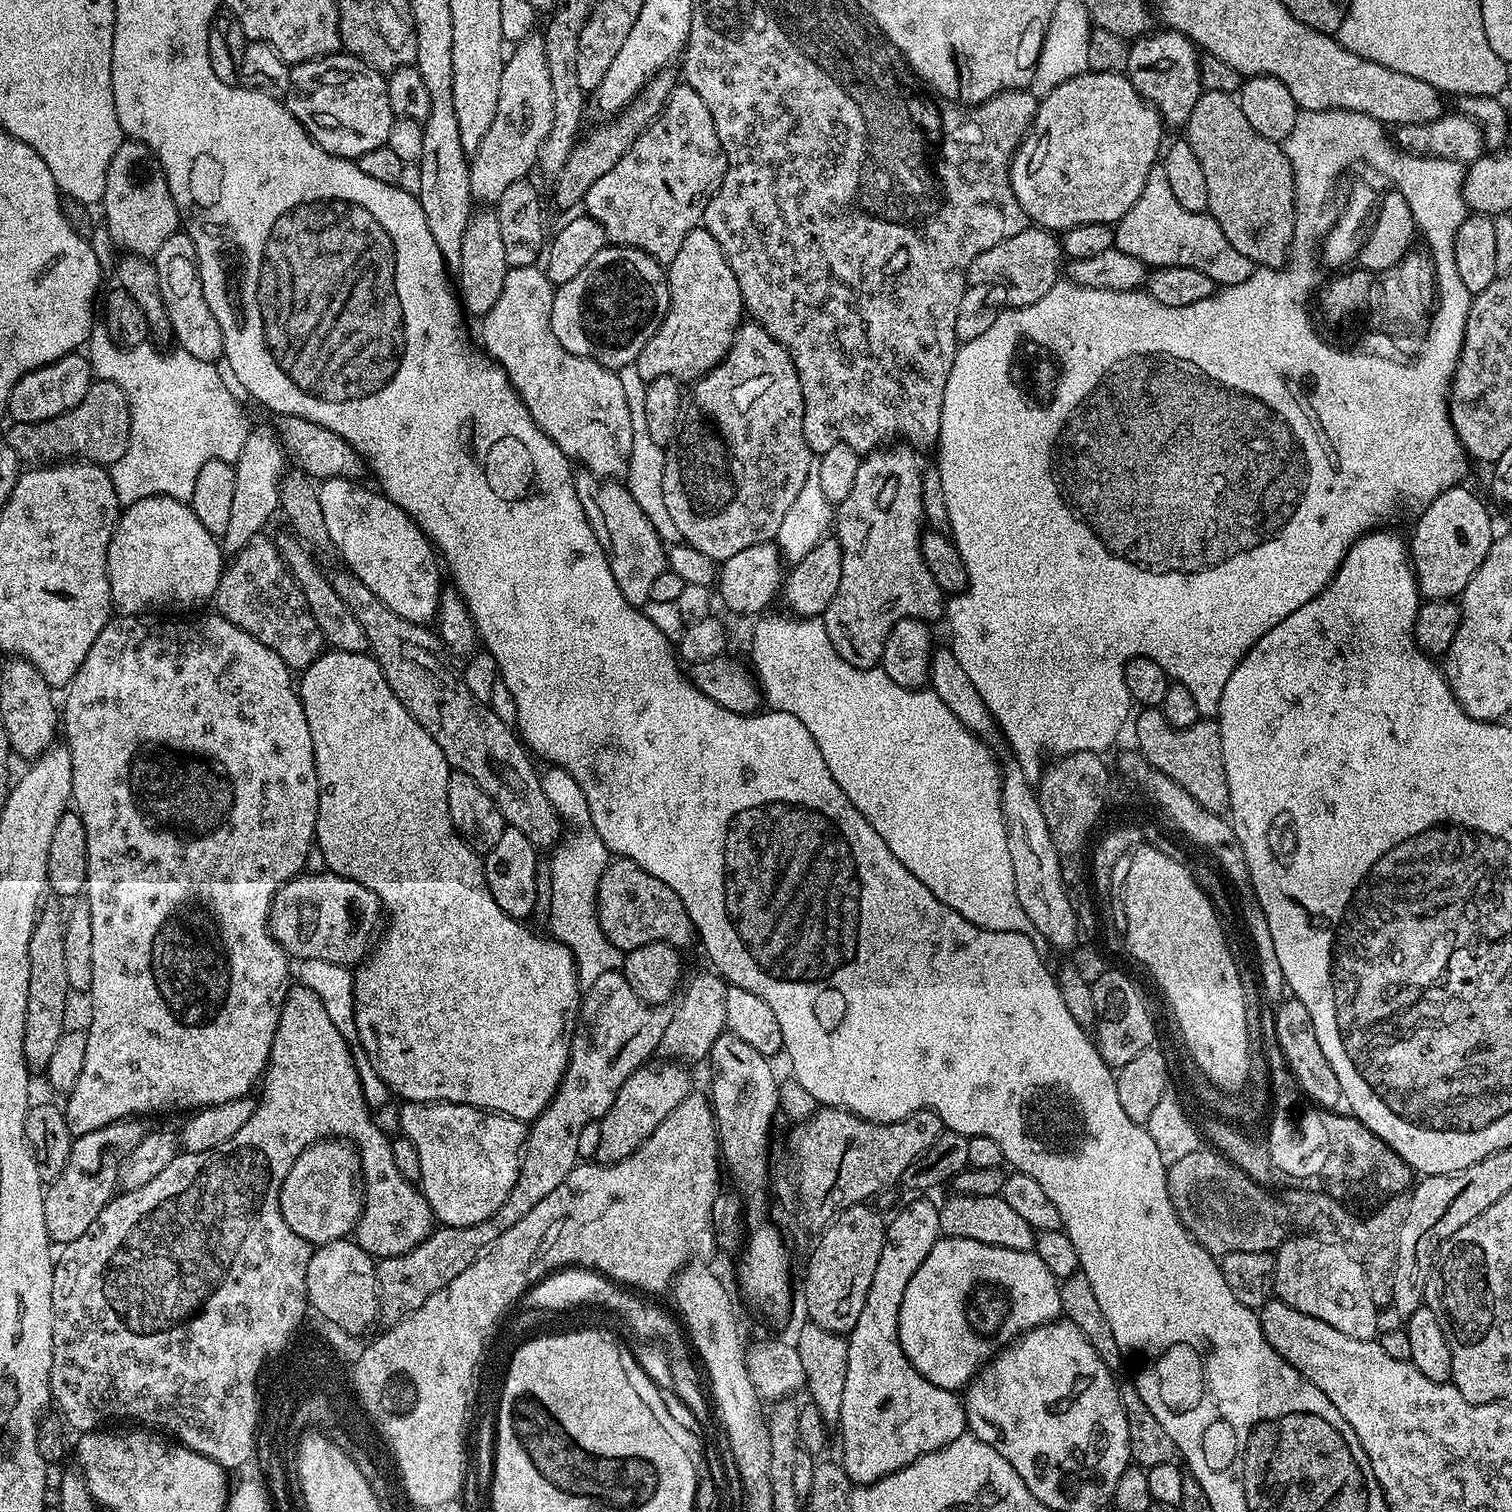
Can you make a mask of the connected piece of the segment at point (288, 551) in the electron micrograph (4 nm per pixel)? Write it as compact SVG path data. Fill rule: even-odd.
M287 535L279 537L280 556L284 559L284 565L288 567L288 572L296 587L304 596L306 606L310 610L318 630L324 635L325 645L338 652L368 652L368 639L366 630L362 630L362 622L358 622L358 618L354 618L354 614L350 614L346 602L342 602L342 598L338 598L331 579L327 575L323 576L316 569L316 564L312 561L313 553L295 535Z

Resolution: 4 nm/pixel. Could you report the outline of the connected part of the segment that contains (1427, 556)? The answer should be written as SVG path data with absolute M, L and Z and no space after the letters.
M1465 486L1440 492L1423 509L1410 536L1410 559L1416 584L1424 600L1450 600L1459 597L1470 582L1482 558L1490 554L1494 539L1492 516L1488 508Z

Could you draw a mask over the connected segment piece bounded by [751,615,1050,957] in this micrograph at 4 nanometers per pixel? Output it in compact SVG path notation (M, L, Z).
M767 616L760 618L765 618L765 620L757 619L755 621L757 624L756 629L752 632L753 665L751 664L758 677L758 683L767 707L786 714L794 714L794 718L798 718L798 722L802 722L802 726L806 726L806 730L810 730L810 738L814 738L814 742L818 742L818 750L822 750L822 758L826 758L826 766L829 767L834 782L842 787L846 798L850 798L850 802L854 802L854 806L862 814L862 818L866 818L866 822L870 822L870 826L874 826L874 830L878 830L878 834L882 834L882 842L886 842L886 846L890 847L894 858L898 858L898 862L902 862L902 866L906 866L906 870L910 870L910 874L914 874L914 878L918 878L918 882L922 882L922 886L926 886L926 890L930 890L930 894L934 894L934 898L938 898L938 902L950 906L950 910L958 910L958 914L962 914L962 918L974 922L974 926L979 928L995 932L1013 932L1030 938L1030 942L1034 942L1034 950L1038 950L1040 956L1047 957L1050 946L1046 942L1046 938L1042 938L1042 934L1038 934L1034 922L1030 922L1030 918L1026 918L1026 910L1022 910L1016 897L1014 866L1010 866L1010 846L1006 842L1004 815L1000 809L1002 768L999 763L997 765L988 764L989 745L979 736L974 735L970 729L964 728L962 722L958 722L958 718L950 710L950 706L946 706L946 702L942 702L942 698L938 698L936 692L898 686L898 682L890 682L890 678L879 667L855 668L850 666L850 662L846 662L834 650L834 646L824 629L823 619L791 618L792 620L787 620L784 616Z

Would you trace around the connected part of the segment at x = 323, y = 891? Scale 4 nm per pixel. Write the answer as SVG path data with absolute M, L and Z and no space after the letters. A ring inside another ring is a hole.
M335 872L293 876L276 891L266 928L293 961L321 960L356 966L367 957L381 931L380 899L374 890L366 890L366 886Z

